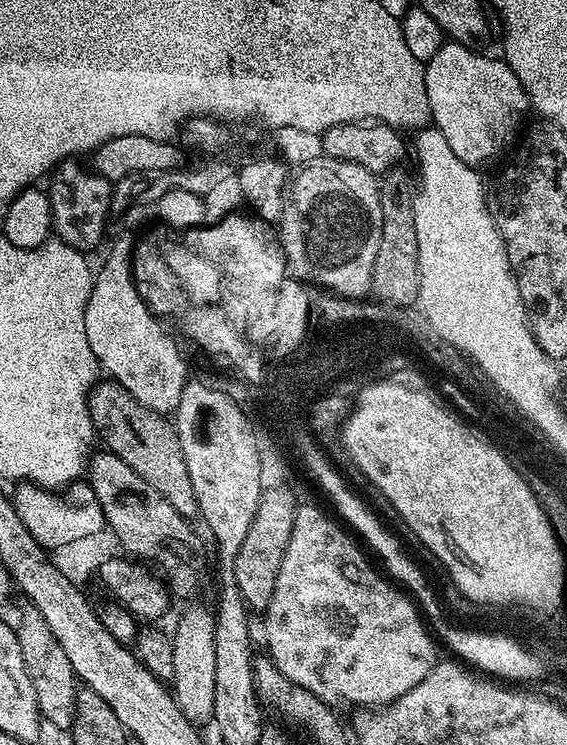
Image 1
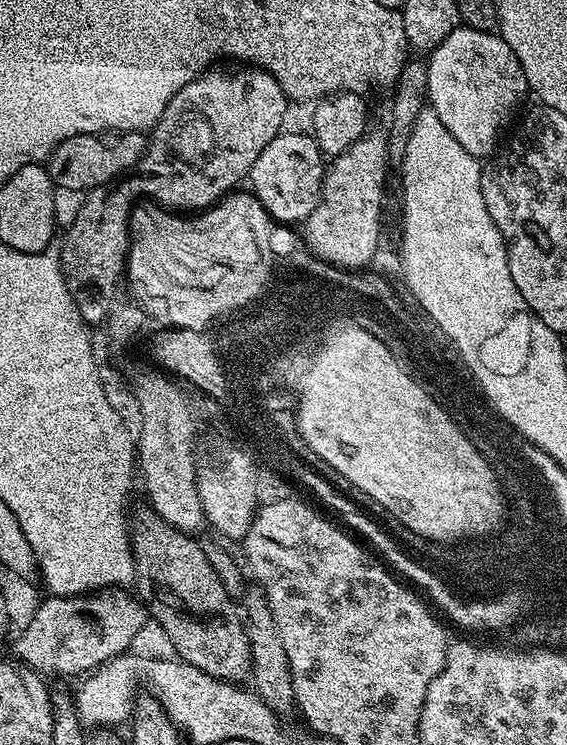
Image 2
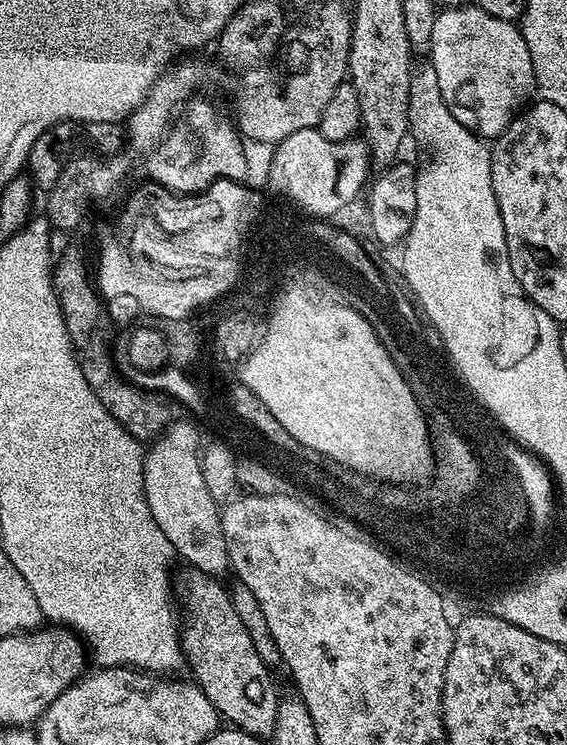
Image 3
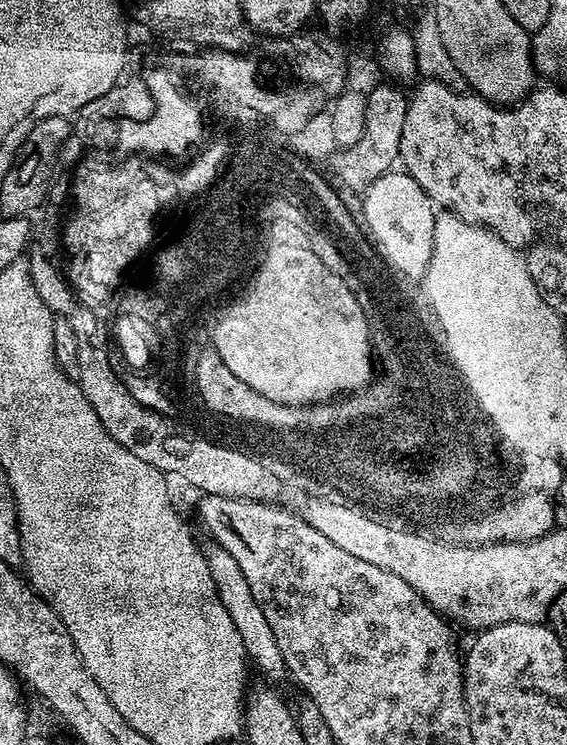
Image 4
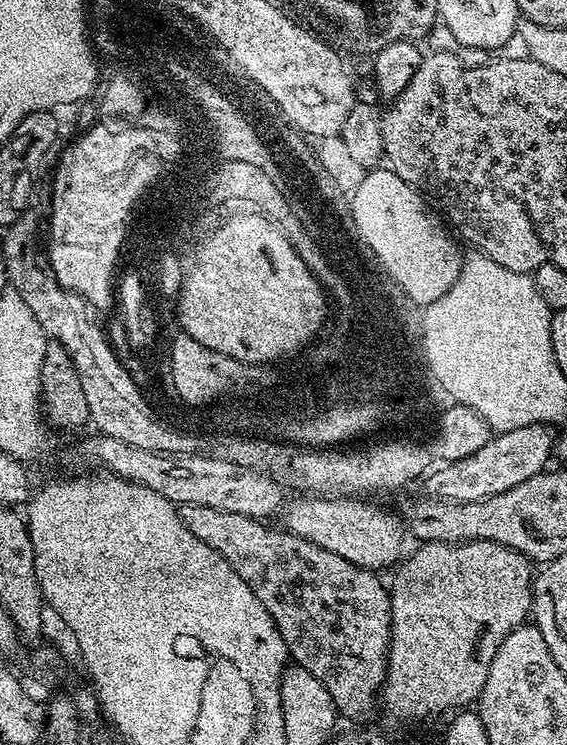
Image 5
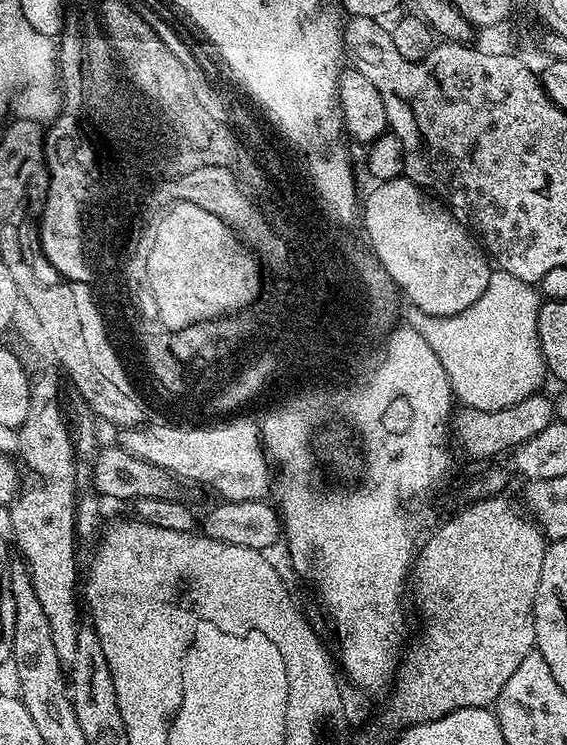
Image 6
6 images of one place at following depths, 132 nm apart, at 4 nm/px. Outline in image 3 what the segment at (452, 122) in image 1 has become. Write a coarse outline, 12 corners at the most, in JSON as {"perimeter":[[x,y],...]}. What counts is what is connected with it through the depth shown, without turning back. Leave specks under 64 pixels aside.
{"perimeter":[[479,6],[437,11],[450,114],[495,138],[533,99],[529,43]]}

